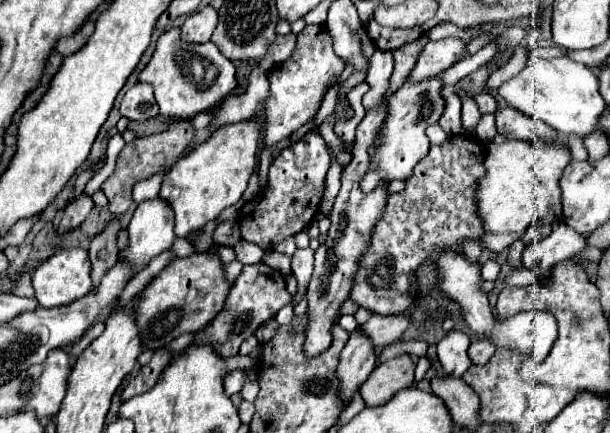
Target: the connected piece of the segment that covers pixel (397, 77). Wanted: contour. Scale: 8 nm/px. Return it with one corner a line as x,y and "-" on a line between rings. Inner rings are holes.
423,36
423,38
417,38
415,42
409,42
407,46
401,46
399,50
391,52
393,58
395,58
395,70
393,70
393,76
391,76
391,88
389,88
387,94
393,94
393,92
407,80
411,68
413,68
415,62
417,62
419,52
423,50
423,46
425,46
427,42
429,42
429,38

